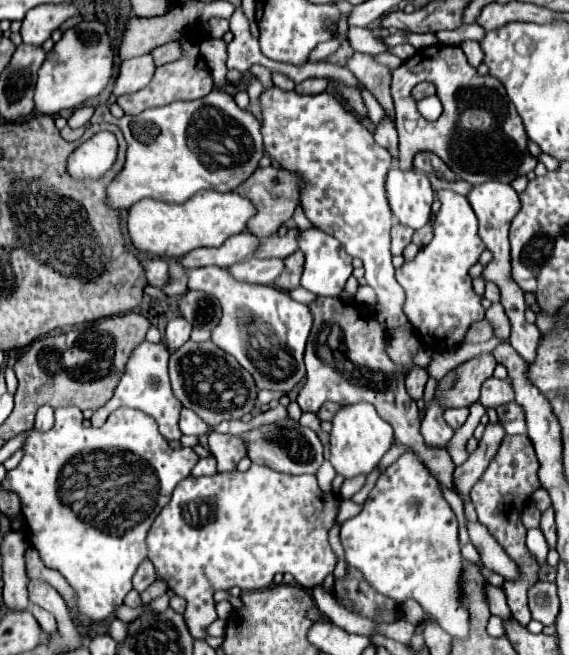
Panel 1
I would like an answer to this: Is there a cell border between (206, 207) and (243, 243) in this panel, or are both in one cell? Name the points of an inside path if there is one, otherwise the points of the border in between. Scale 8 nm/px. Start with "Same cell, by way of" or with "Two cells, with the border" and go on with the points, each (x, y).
Two cells, with the border (178, 260), (183, 255), (188, 255), (191, 251), (193, 251), (193, 249), (203, 247), (220, 247), (231, 235), (236, 235), (246, 230)

